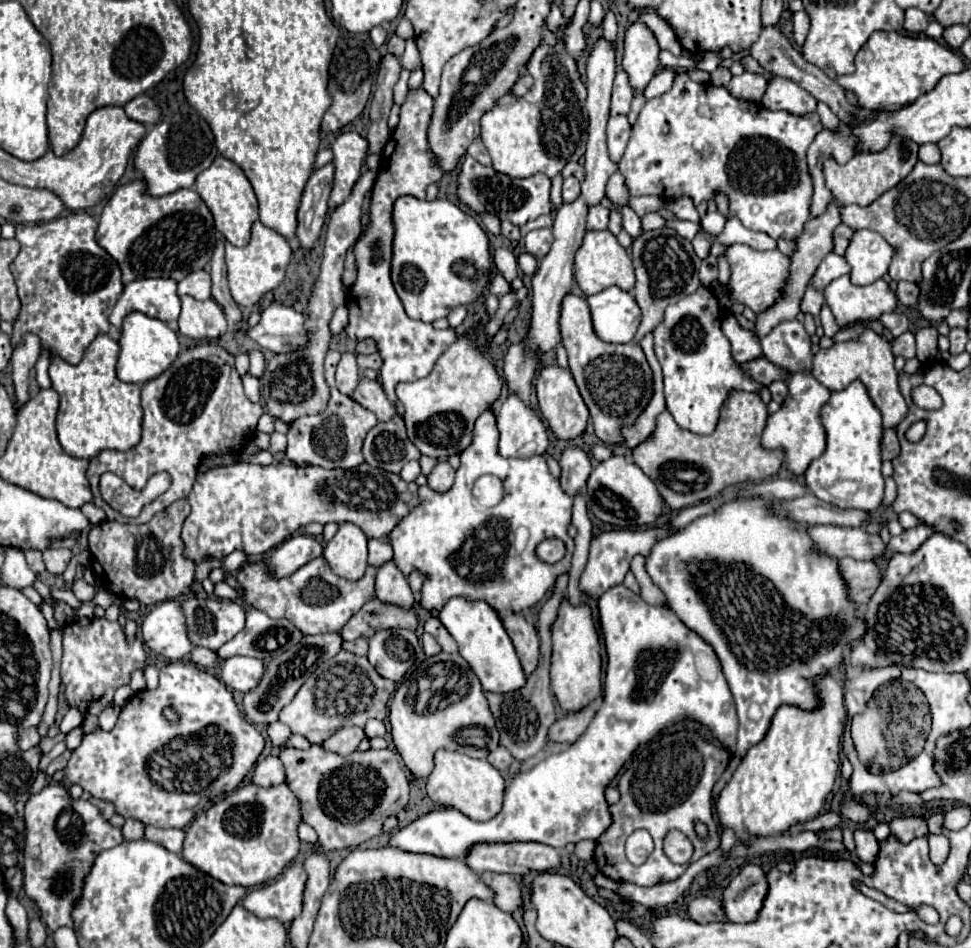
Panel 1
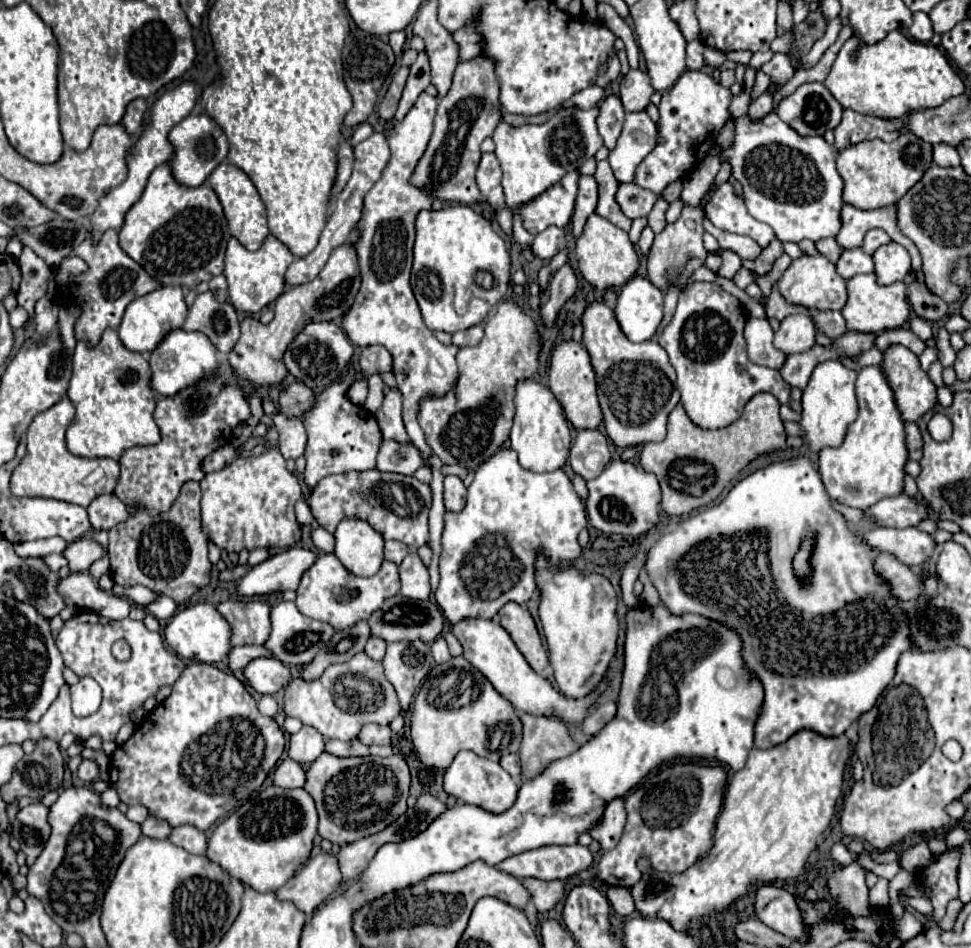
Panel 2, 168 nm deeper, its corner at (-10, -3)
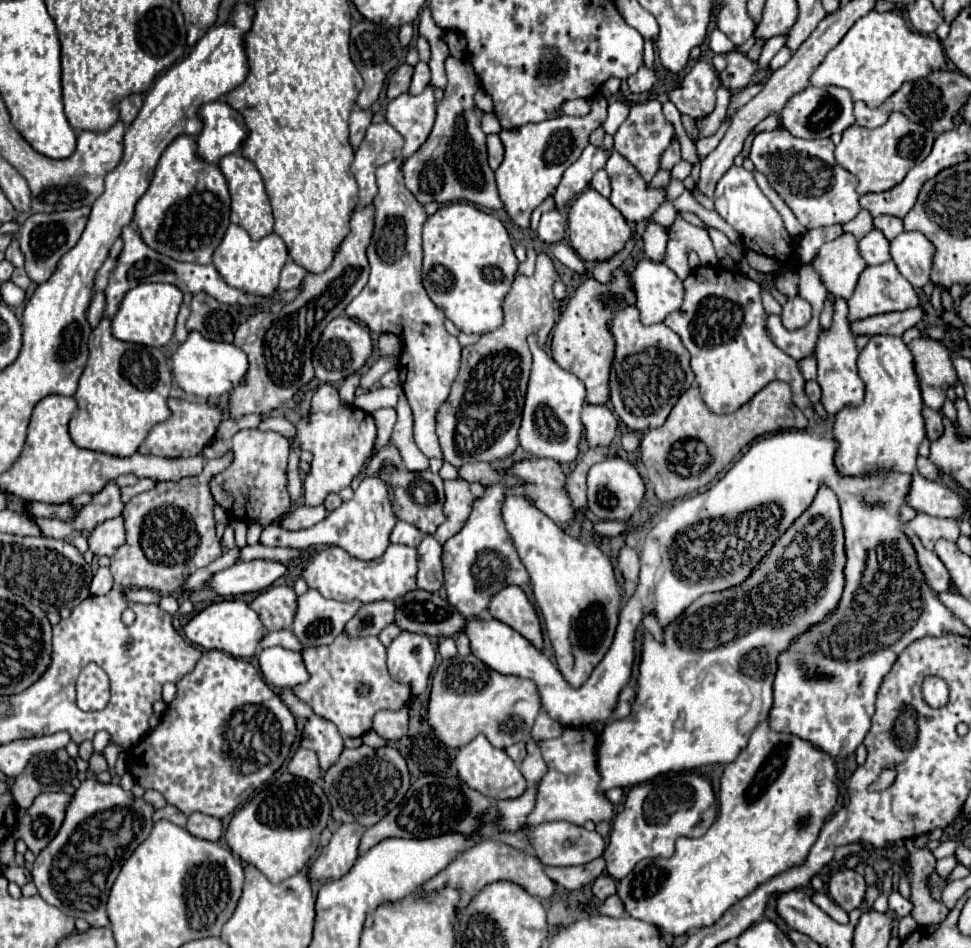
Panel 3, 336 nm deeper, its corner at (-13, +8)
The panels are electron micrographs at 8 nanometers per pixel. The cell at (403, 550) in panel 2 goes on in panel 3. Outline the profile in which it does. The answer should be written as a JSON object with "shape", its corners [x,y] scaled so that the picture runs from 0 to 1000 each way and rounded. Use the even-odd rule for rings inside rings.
{"shape":[[[410,550],[410,552],[406,554],[406,558],[404,558],[402,571],[404,571],[404,573],[410,573],[410,575],[428,577],[428,575],[435,571],[435,566],[437,566],[437,564],[435,564],[426,554],[422,554],[422,552],[418,552],[418,550]]]}

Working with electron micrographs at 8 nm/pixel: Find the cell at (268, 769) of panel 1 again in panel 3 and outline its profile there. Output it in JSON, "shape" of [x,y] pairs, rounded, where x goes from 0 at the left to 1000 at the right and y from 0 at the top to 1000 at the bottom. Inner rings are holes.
{"shape":[[[307,788],[303,799],[299,801],[297,805],[297,813],[301,818],[307,818],[307,820],[313,820],[317,824],[327,824],[332,820],[332,813],[330,813],[330,807],[325,803],[325,794],[317,792],[317,790],[311,790]]]}

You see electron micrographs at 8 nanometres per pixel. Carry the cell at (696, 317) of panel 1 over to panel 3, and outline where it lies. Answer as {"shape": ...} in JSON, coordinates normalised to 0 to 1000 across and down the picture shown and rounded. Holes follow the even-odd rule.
{"shape":[[[719,282],[704,296],[704,320],[700,326],[692,328],[684,341],[700,355],[704,366],[711,372],[711,387],[717,396],[717,404],[721,408],[721,419],[733,436],[756,436],[766,425],[770,425],[789,404],[803,400],[816,408],[816,425],[822,431],[830,431],[834,423],[828,417],[828,398],[822,391],[822,383],[799,368],[795,364],[789,347],[787,347],[789,328],[783,318],[783,301],[758,286],[735,284],[735,282]]]}

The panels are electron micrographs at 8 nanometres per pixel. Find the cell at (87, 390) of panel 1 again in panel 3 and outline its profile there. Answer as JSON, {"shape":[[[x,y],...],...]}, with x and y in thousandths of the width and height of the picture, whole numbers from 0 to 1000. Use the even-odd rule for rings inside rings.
{"shape":[[[105,336],[101,345],[93,351],[91,360],[91,383],[82,396],[80,410],[76,415],[76,421],[80,423],[80,431],[72,442],[72,461],[80,472],[132,482],[138,480],[148,465],[150,457],[161,448],[175,440],[175,431],[171,427],[173,415],[177,410],[177,391],[171,381],[171,374],[165,368],[148,366],[140,362],[124,360],[115,353],[115,341],[113,336]]]}

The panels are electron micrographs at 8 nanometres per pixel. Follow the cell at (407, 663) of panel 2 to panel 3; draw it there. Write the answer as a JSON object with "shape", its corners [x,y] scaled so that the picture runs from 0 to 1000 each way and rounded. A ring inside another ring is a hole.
{"shape":[[[414,666],[400,682],[400,708],[406,718],[422,723],[424,735],[439,727],[447,695],[449,687],[441,670]]]}

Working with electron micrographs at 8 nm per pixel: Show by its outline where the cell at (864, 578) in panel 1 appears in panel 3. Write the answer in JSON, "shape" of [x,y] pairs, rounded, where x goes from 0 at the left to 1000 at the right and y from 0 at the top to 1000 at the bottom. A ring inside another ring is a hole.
{"shape":[[[933,560],[933,564],[937,566],[937,573],[943,581],[943,588],[945,588],[945,596],[947,596],[947,602],[956,615],[956,619],[962,623],[962,626],[970,626],[970,623],[976,623],[978,621],[978,607],[974,602],[974,598],[970,596],[970,592],[966,590],[964,583],[952,579],[947,575],[947,569],[939,562],[939,560]]]}

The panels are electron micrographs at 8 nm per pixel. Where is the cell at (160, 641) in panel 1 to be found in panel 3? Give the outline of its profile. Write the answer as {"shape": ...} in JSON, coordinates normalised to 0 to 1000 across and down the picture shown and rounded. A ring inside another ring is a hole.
{"shape":[[[233,632],[214,638],[206,647],[202,647],[196,655],[189,659],[189,670],[196,678],[210,682],[210,685],[227,685],[241,693],[260,693],[264,689],[264,680],[268,672],[272,670],[272,664],[268,659],[266,649],[245,632]]]}

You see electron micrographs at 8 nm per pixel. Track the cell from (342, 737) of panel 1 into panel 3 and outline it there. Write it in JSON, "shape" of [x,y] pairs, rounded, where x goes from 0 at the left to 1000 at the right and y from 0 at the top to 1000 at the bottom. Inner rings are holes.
{"shape":[[[420,746],[410,750],[389,750],[383,769],[395,780],[412,780],[420,771]]]}

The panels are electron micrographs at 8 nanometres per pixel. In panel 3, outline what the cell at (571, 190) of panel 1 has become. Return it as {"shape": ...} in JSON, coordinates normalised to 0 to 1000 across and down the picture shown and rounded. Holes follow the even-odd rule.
{"shape":[[[618,178],[618,180],[612,182],[612,187],[608,191],[608,197],[612,201],[616,201],[620,208],[628,208],[628,189],[626,189],[626,185],[624,185],[622,178]]]}

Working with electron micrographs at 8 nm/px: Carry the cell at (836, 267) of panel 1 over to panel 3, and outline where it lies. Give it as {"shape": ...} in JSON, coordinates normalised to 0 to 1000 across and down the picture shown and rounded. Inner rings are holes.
{"shape":[[[898,242],[894,248],[890,248],[884,254],[884,265],[888,269],[888,273],[892,275],[892,280],[906,280],[917,275],[917,267],[915,267],[915,254],[910,252],[910,248],[902,242]]]}

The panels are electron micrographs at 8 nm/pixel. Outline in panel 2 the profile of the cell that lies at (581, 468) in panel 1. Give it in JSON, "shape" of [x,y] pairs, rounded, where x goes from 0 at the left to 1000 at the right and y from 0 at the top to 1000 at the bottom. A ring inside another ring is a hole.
{"shape":[[[596,454],[588,470],[586,487],[592,500],[600,502],[602,506],[615,504],[629,487],[627,462],[617,454]]]}

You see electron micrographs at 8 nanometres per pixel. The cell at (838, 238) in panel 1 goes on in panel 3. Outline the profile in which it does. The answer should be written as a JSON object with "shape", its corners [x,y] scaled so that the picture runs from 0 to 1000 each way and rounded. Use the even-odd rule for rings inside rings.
{"shape":[[[906,227],[900,231],[900,242],[908,244],[910,250],[915,254],[919,254],[923,248],[927,248],[931,242],[929,242],[929,231],[925,229],[917,229],[917,227]]]}

